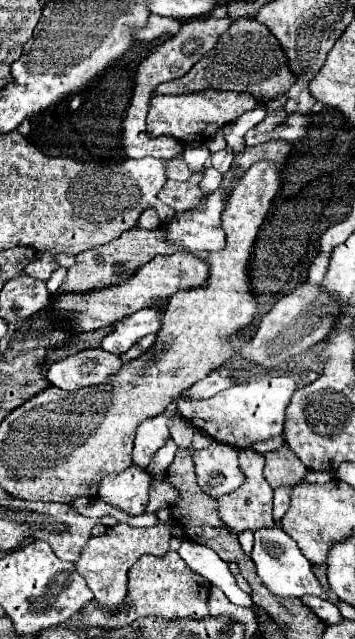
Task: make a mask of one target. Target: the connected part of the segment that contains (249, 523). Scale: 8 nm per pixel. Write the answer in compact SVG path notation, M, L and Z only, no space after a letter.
M239 448L239 468L245 474L245 482L235 492L217 498L217 514L223 522L223 526L233 534L241 534L245 530L255 532L259 528L273 528L275 526L275 520L271 516L273 488L267 484L267 480L263 476L263 464L265 464L265 458L255 448Z

